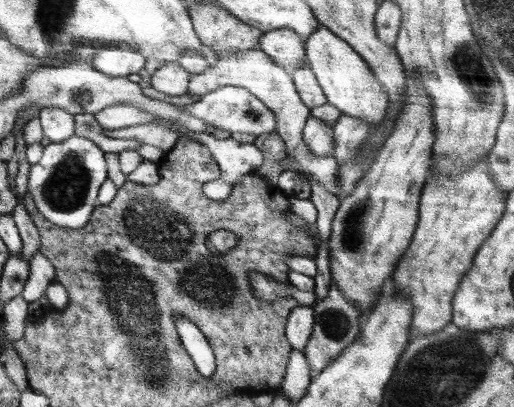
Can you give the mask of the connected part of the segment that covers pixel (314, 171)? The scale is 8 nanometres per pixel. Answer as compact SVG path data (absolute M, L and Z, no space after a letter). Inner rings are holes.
M260 48L248 49L247 51L238 51L238 53L224 53L219 55L215 65L209 65L205 71L198 74L190 74L191 79L188 82L189 95L207 95L219 87L236 86L243 87L252 95L255 95L276 118L276 128L274 129L281 139L287 145L287 154L295 159L297 163L309 172L313 177L326 187L337 197L340 189L337 185L337 174L340 163L327 157L317 157L309 150L303 141L303 128L307 118L310 115L310 109L307 108L296 91L293 83L292 74L278 63L275 63L269 55Z

